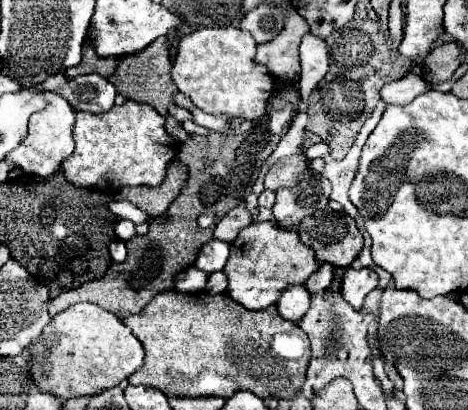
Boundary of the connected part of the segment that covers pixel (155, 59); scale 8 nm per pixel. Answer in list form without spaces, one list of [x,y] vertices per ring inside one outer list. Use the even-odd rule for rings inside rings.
[[[159,37],[155,39],[151,45],[147,45],[143,51],[135,53],[135,55],[125,55],[119,59],[119,65],[115,69],[115,73],[109,77],[109,81],[115,85],[117,93],[121,93],[125,99],[133,99],[133,101],[141,101],[141,103],[149,103],[153,105],[161,115],[167,117],[167,131],[177,137],[179,141],[185,141],[189,137],[189,133],[185,133],[183,125],[177,123],[169,113],[167,113],[167,105],[173,103],[173,93],[177,91],[173,79],[171,79],[171,55],[169,55],[169,47],[167,47],[167,37]]]

